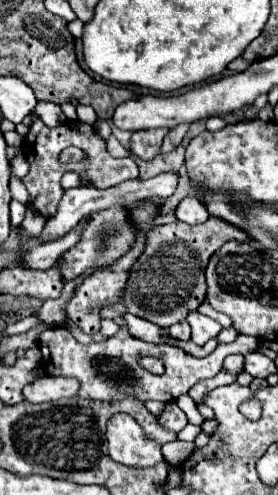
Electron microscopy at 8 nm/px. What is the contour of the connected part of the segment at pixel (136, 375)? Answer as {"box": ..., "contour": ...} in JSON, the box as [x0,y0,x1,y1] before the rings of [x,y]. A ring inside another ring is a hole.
{"box":[38,320,258,402],"contour":[[[118,320],[120,328],[118,334],[112,338],[98,342],[98,344],[80,344],[66,328],[52,328],[46,330],[40,338],[42,342],[38,344],[42,350],[42,366],[48,376],[74,376],[80,380],[80,398],[90,398],[90,400],[122,400],[128,394],[138,396],[140,400],[162,400],[162,402],[174,402],[178,396],[188,394],[188,390],[198,384],[200,380],[212,378],[222,370],[222,362],[228,354],[248,354],[258,346],[258,340],[254,336],[244,336],[240,334],[236,342],[232,344],[218,344],[216,350],[204,358],[194,358],[188,352],[174,348],[174,346],[154,346],[144,340],[134,338],[128,330],[124,320]],[[138,356],[154,356],[162,358],[166,362],[166,374],[154,376],[144,372],[138,364]]]}

